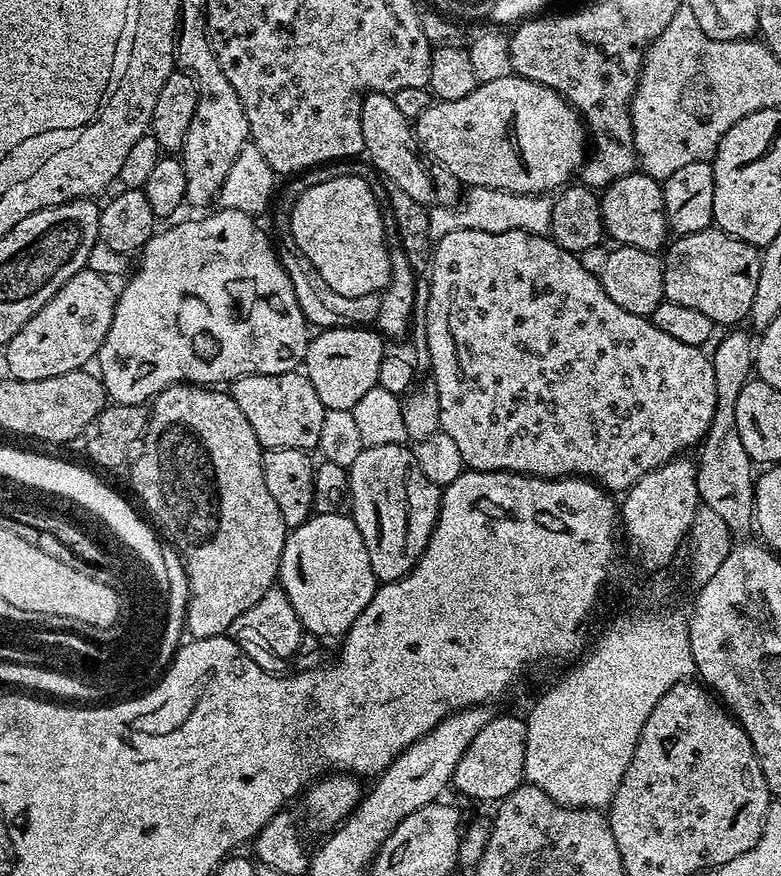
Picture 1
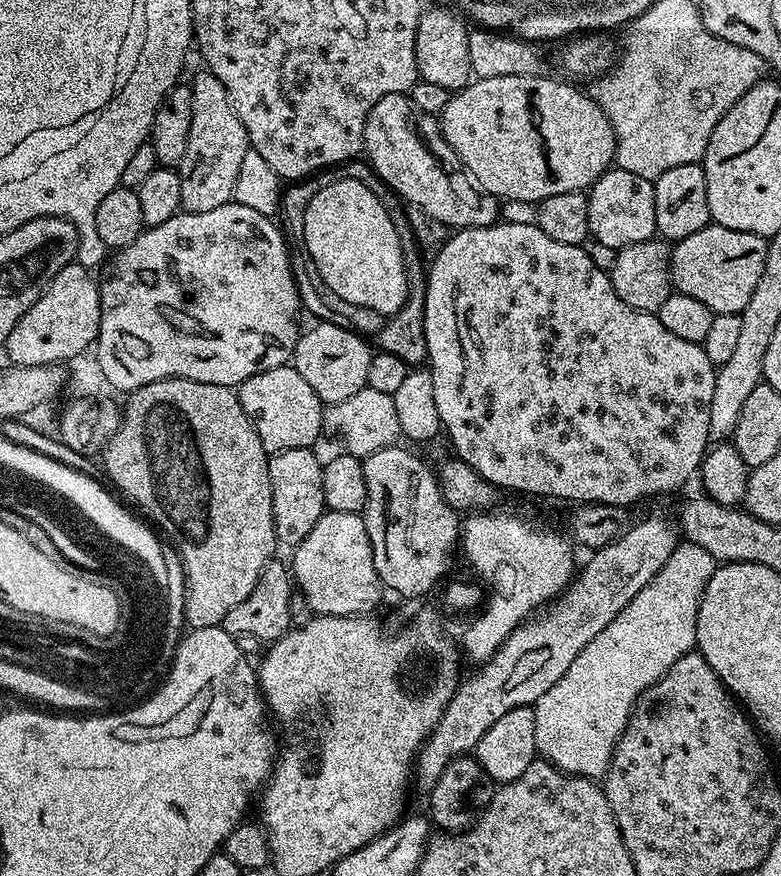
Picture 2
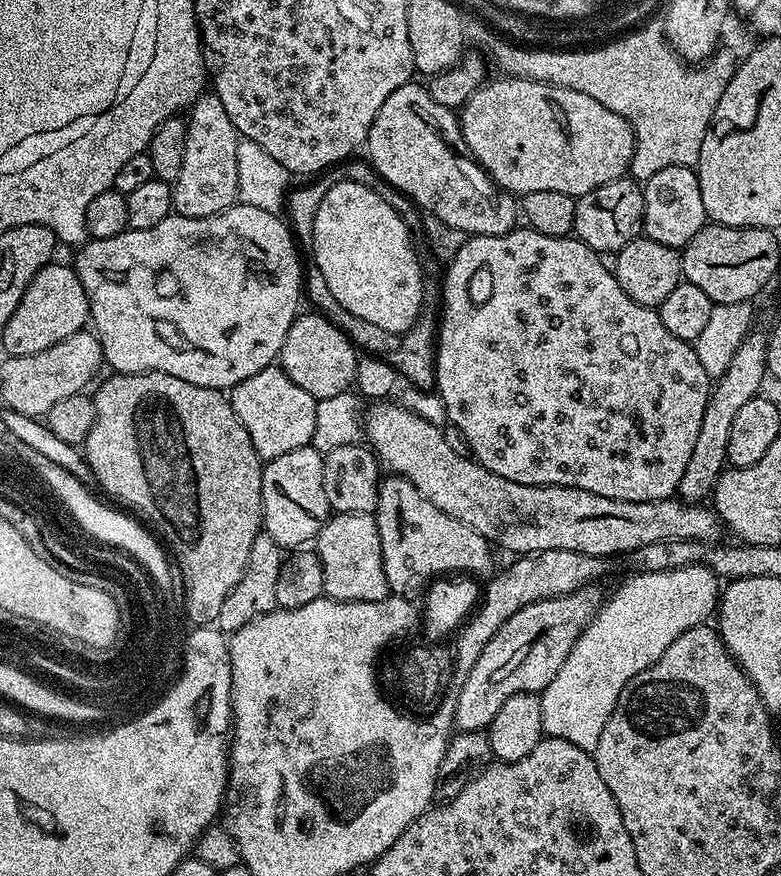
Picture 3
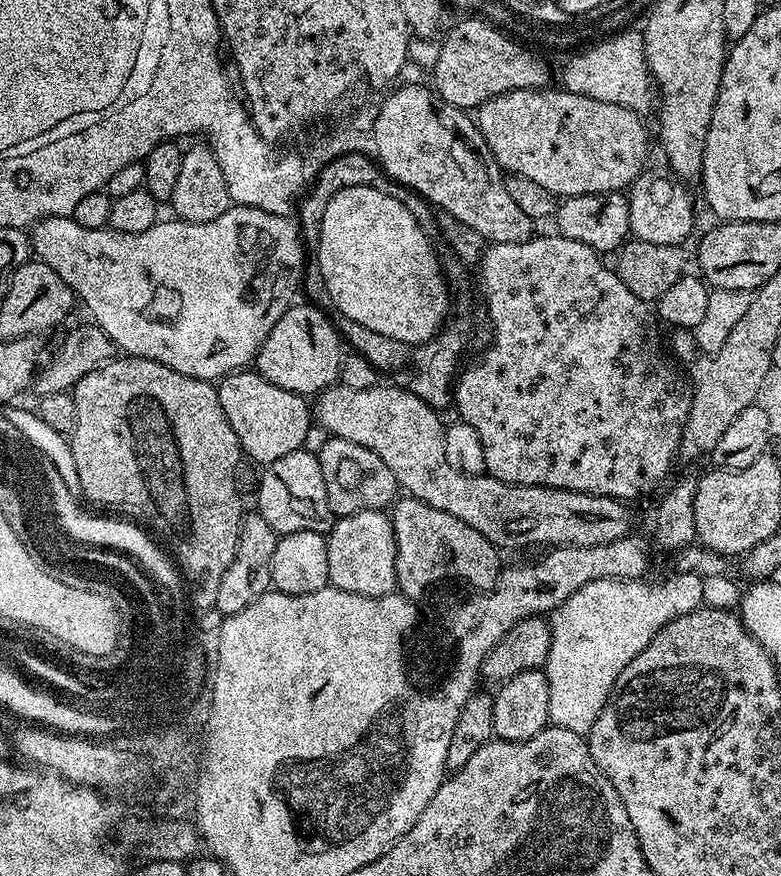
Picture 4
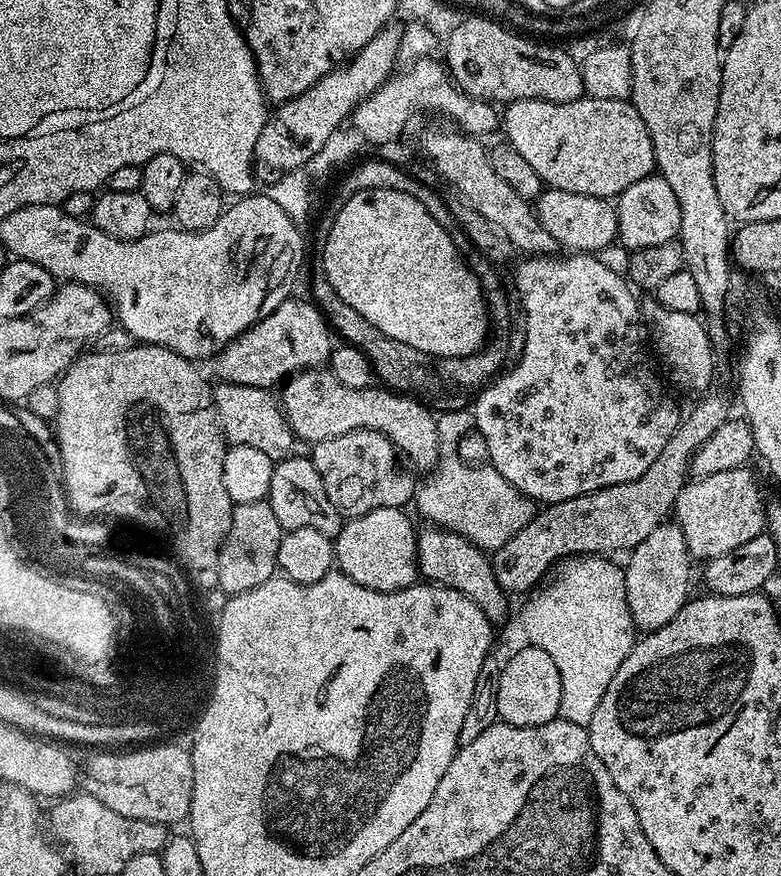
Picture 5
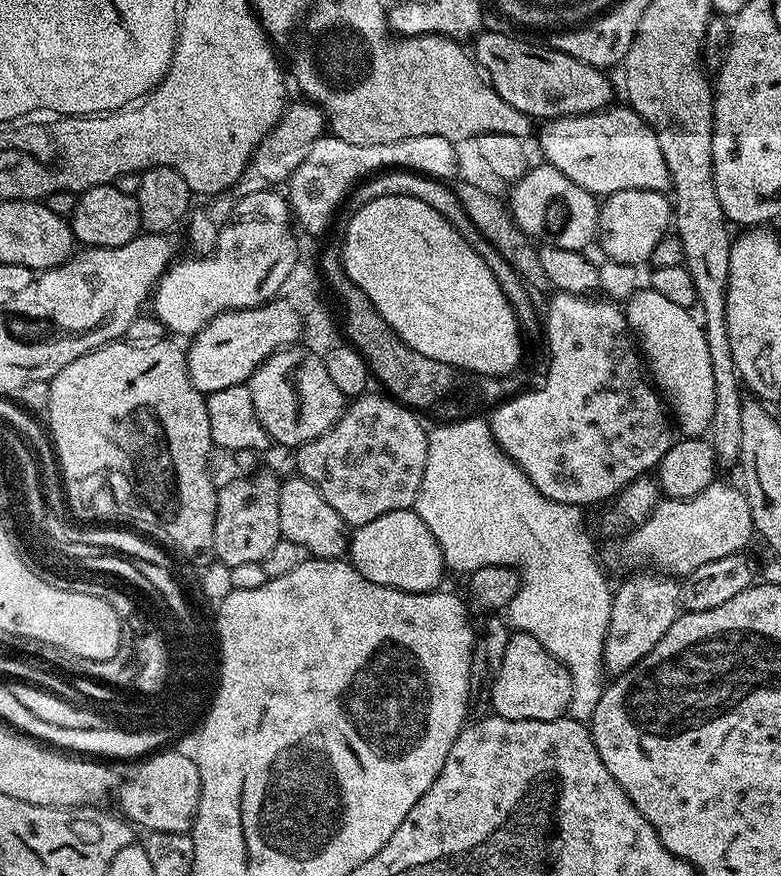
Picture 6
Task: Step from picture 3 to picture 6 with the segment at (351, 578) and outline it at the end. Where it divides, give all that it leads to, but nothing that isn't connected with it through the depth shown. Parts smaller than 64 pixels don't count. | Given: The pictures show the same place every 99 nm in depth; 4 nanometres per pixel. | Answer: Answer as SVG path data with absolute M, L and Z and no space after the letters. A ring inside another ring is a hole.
M412 508L394 510L390 514L382 514L382 518L374 518L374 522L359 525L351 533L347 555L350 563L357 568L370 582L378 586L396 588L399 592L434 592L441 587L440 579L446 573L444 555L426 522L422 522L420 515Z

